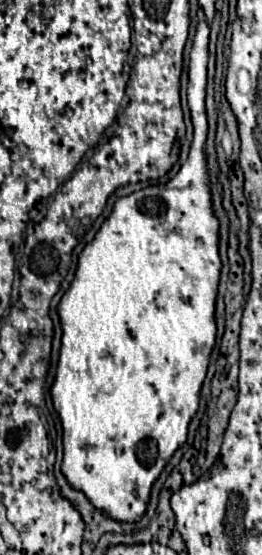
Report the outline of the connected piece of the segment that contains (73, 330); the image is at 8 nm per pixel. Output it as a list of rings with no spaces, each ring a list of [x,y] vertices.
[[[199,21],[194,36],[190,53],[190,71],[188,71],[188,105],[192,113],[194,123],[194,139],[190,145],[188,161],[180,167],[176,177],[172,177],[166,185],[150,185],[146,189],[134,191],[126,197],[120,197],[114,203],[114,209],[110,217],[102,223],[96,237],[84,247],[84,251],[78,257],[78,269],[74,275],[74,281],[70,283],[68,291],[62,295],[58,303],[58,317],[62,325],[62,347],[60,347],[60,359],[56,369],[56,379],[50,389],[54,409],[60,415],[62,427],[64,427],[64,461],[62,461],[62,473],[72,483],[74,489],[80,489],[86,493],[86,497],[96,505],[98,509],[104,509],[112,519],[118,521],[138,521],[144,511],[150,497],[150,487],[156,481],[156,477],[162,473],[164,465],[172,457],[172,453],[186,441],[188,423],[198,411],[198,399],[200,399],[200,387],[206,377],[210,353],[214,347],[216,337],[216,321],[214,321],[214,303],[218,293],[218,279],[220,279],[220,257],[218,257],[218,219],[212,213],[210,205],[210,187],[208,187],[208,175],[206,175],[206,155],[204,155],[204,141],[208,133],[208,121],[206,121],[206,109],[204,109],[204,89],[206,89],[206,63],[209,57],[210,26]]]

